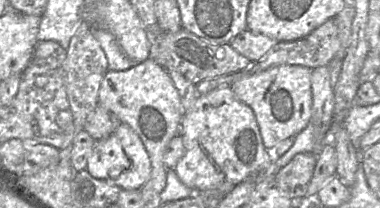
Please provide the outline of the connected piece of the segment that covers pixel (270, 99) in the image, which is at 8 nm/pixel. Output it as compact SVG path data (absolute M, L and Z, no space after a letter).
M277 65L251 75L243 75L232 85L235 96L248 105L256 117L267 150L295 137L310 122L312 115L312 69L300 65Z

